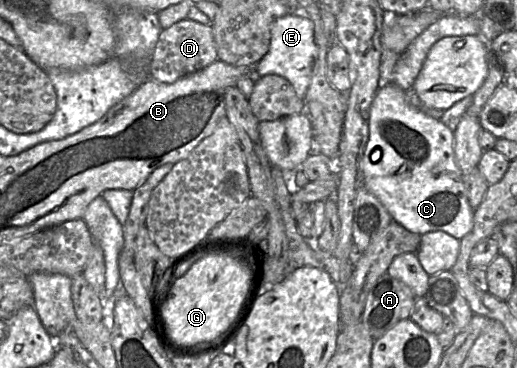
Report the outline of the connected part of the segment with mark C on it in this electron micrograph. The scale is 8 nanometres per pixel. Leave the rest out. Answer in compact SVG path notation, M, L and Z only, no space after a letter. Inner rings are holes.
M396 83L379 87L371 104L369 115L369 138L361 161L364 175L364 187L375 195L392 219L407 230L424 234L430 231L443 231L461 239L473 228L474 209L466 196L463 174L458 167L454 154L454 132L441 120L435 119L413 107L406 91ZM380 149L377 162L371 160L371 154Z

